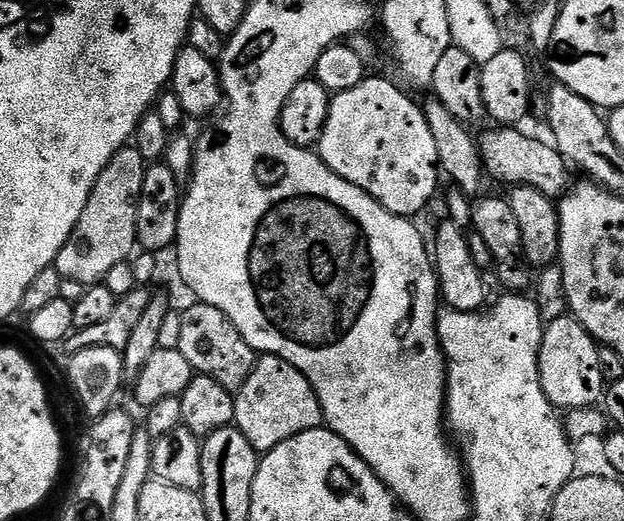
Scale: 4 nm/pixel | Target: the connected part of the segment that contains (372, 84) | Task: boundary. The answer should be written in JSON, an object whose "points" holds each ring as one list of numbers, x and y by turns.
{"points":[[364,76,357,87,332,96,317,152,338,177,353,183,353,187,365,191,378,205,398,217,418,218,418,213,434,199,441,182,437,143,429,132,420,102,406,97,393,82,383,77]]}

